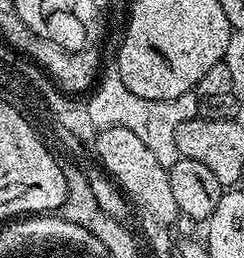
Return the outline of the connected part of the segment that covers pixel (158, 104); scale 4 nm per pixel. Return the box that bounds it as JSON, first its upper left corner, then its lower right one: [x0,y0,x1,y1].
[87,70,200,169]

